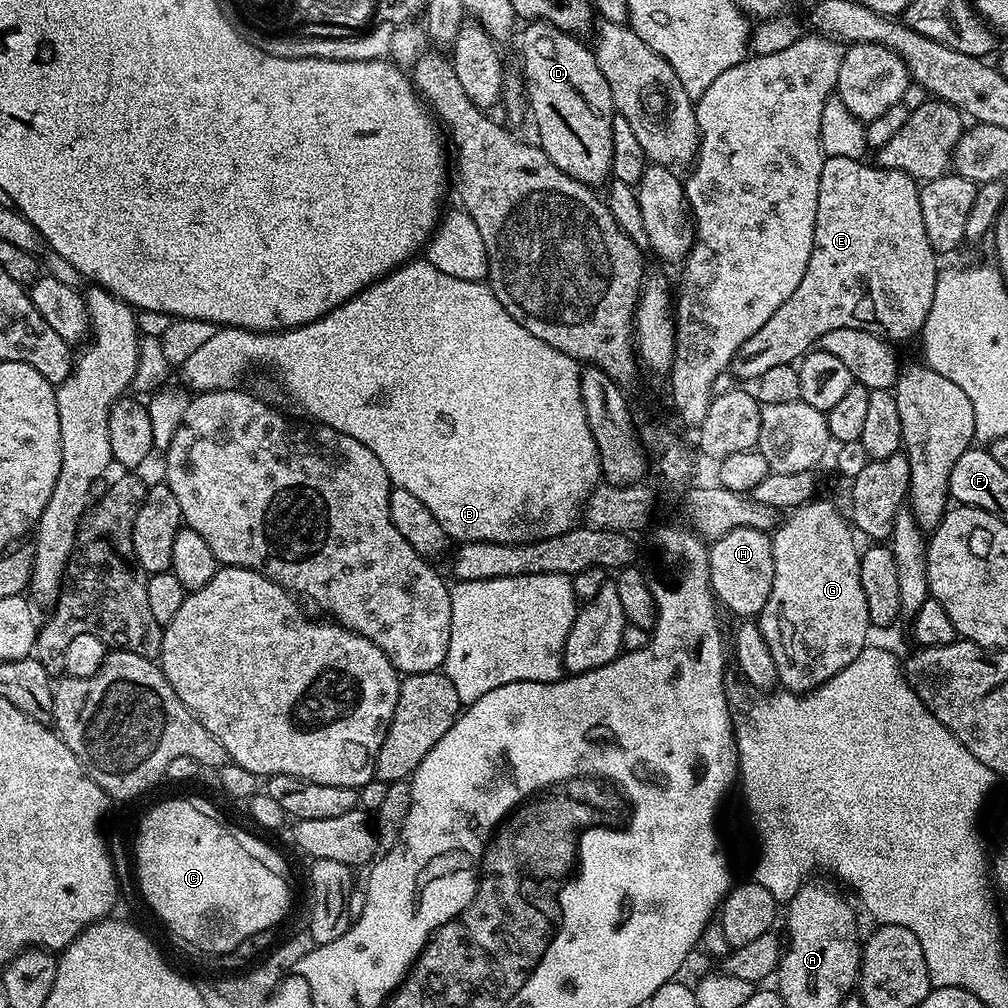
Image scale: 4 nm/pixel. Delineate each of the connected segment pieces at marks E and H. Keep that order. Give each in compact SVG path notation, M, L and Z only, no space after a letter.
M829 156L822 166L822 178L818 178L818 214L814 218L814 250L810 254L810 266L806 266L806 274L802 274L802 282L798 282L798 290L782 302L775 312L754 334L754 338L747 338L733 358L730 372L748 382L755 382L770 366L782 366L783 364L796 364L807 352L813 351L814 346L819 345L820 339L829 330L842 330L853 328L854 330L866 330L876 336L883 337L889 342L896 340L908 340L911 336L919 337L924 330L926 314L930 314L930 306L934 302L934 286L938 271L938 253L930 246L930 238L926 238L926 226L922 223L922 202L920 201L920 189L917 181L913 180L902 170L893 168L881 168L875 163L864 164L863 159L842 158L841 156Z
M753 528L730 530L722 538L711 541L708 549L708 569L712 594L737 618L756 618L770 598L774 586L774 550L769 533Z

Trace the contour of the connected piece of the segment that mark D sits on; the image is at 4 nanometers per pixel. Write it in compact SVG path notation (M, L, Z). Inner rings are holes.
M534 20L523 25L520 52L524 55L523 79L526 81L530 116L536 119L536 132L540 135L538 147L544 151L570 178L589 186L603 185L612 170L612 118L614 109L610 86L596 61L595 51L588 48L569 32L558 30L545 20Z

